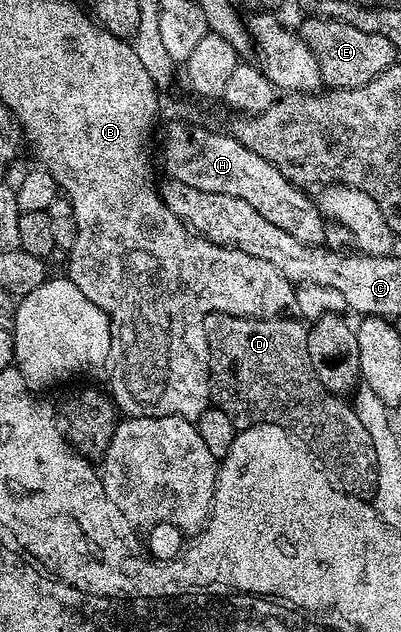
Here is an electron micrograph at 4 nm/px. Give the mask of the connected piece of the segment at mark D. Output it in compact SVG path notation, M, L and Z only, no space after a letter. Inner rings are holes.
M211 312L203 319L203 335L208 371L211 373L211 395L214 407L225 410L236 429L270 426L289 430L310 450L312 456L326 468L331 479L343 491L360 498L374 497L379 487L377 450L373 450L373 438L355 413L354 407L344 397L335 393L317 378L313 362L309 358L307 328L299 318L286 320L286 315L258 318L233 316L224 312Z

